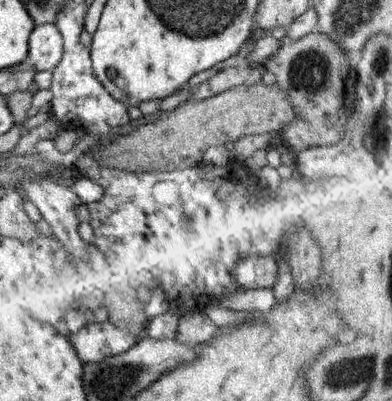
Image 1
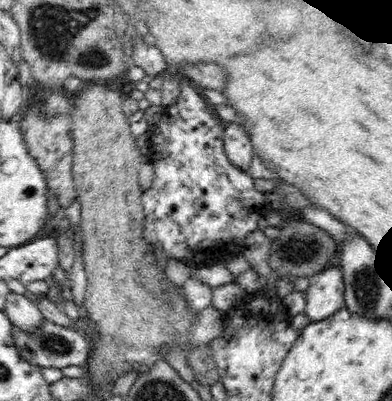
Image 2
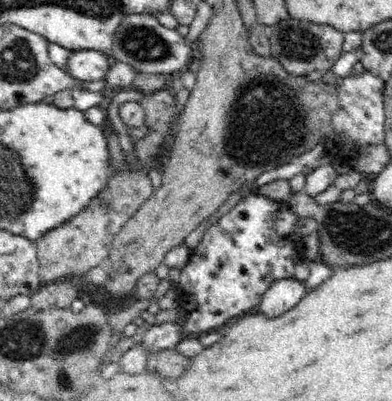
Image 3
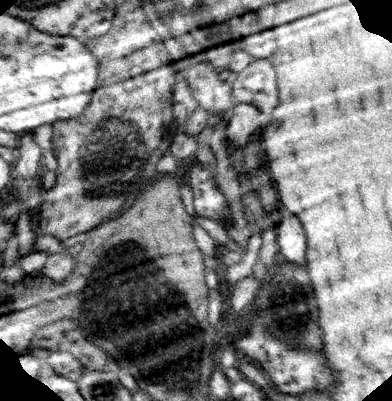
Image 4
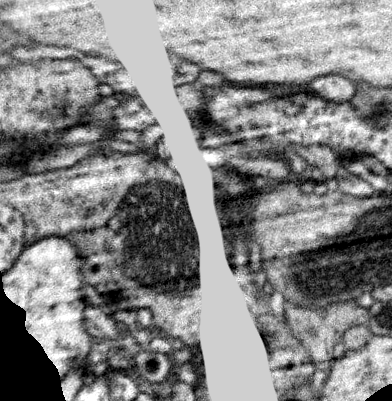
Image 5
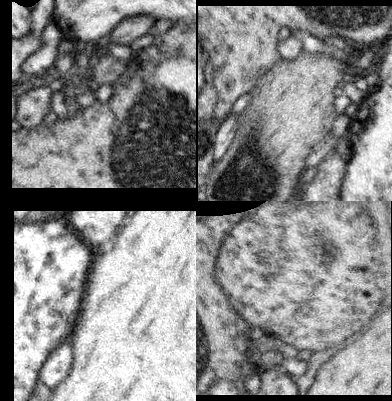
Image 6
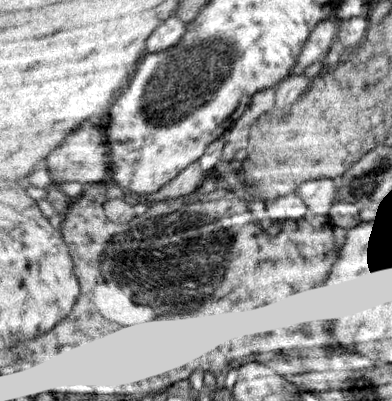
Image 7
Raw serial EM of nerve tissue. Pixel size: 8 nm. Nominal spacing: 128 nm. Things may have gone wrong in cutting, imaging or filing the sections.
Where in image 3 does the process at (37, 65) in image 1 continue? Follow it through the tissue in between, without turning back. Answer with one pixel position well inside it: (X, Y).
(85, 65)

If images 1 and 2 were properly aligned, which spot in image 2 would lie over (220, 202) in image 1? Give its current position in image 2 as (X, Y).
(176, 128)

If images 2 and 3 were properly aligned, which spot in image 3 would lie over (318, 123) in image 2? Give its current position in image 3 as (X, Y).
(331, 356)

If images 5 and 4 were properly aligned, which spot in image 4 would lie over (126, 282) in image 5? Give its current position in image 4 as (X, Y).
(71, 137)

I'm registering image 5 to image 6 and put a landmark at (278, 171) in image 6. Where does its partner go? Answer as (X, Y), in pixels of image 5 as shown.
(391, 219)

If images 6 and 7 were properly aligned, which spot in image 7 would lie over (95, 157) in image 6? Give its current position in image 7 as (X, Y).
(233, 292)

